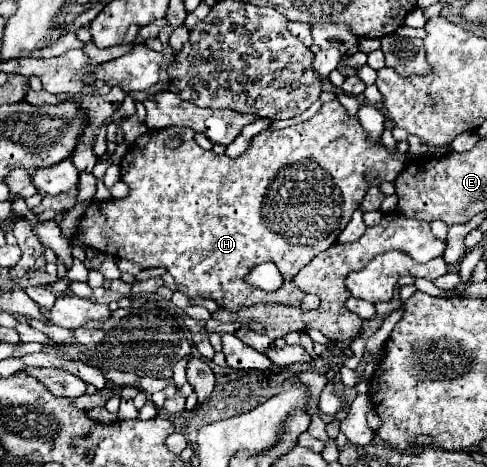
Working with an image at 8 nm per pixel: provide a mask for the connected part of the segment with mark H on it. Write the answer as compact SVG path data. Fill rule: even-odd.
M332 100L332 102L326 102L322 104L322 108L306 122L300 122L296 126L290 126L290 128L284 128L284 130L264 130L260 134L256 134L248 146L248 150L240 156L240 158L228 158L226 154L214 154L214 152L208 152L208 150L202 150L196 142L194 142L194 132L190 128L164 128L164 130L156 130L156 132L148 132L144 136L140 136L126 152L120 168L122 168L122 180L128 184L130 192L126 198L122 200L110 200L110 202L94 202L90 204L90 208L84 212L82 220L80 220L80 236L76 240L76 244L84 246L84 248L94 248L94 250L100 250L102 254L110 254L114 258L124 258L124 260L130 260L134 264L140 264L144 270L148 268L156 268L156 266L164 266L166 272L170 272L176 280L176 288L186 294L188 298L190 296L204 296L204 298L212 298L216 300L220 306L224 308L230 308L230 310L238 310L242 306L254 306L254 304L260 304L260 302L282 302L282 304L292 304L292 306L298 306L300 300L304 298L302 292L298 292L298 288L294 288L290 284L292 276L298 274L316 254L328 250L338 234L346 228L346 224L350 222L352 218L352 212L360 206L366 190L368 190L368 178L372 180L396 180L396 176L406 168L408 164L408 156L406 154L390 154L384 144L374 144L368 134L362 130L360 122L356 118L348 118L344 106L338 102L338 100ZM168 138L180 138L180 146L178 148L168 148L166 146L166 140ZM262 262L274 262L278 266L278 270L282 272L284 276L284 284L276 290L276 292L246 292L246 282L244 282L244 276L246 276L246 270L250 270L252 266L256 264L262 264Z

